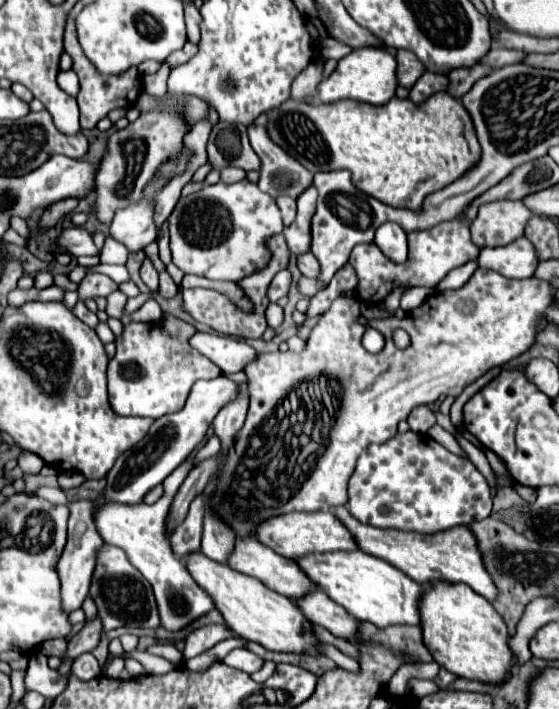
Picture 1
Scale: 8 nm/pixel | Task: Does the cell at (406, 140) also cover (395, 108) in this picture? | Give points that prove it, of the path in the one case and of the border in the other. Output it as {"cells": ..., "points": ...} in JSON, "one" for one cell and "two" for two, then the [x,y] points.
{"cells":"one","points":[[396,128]]}

